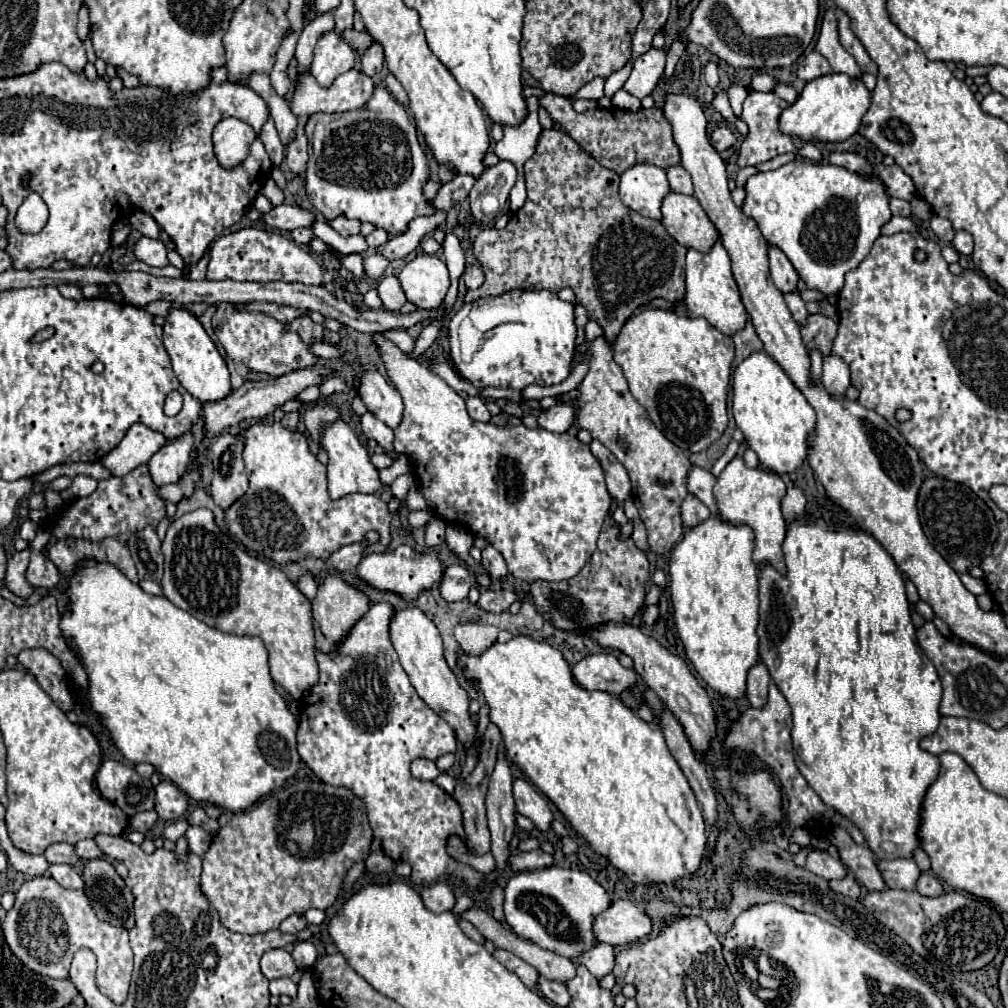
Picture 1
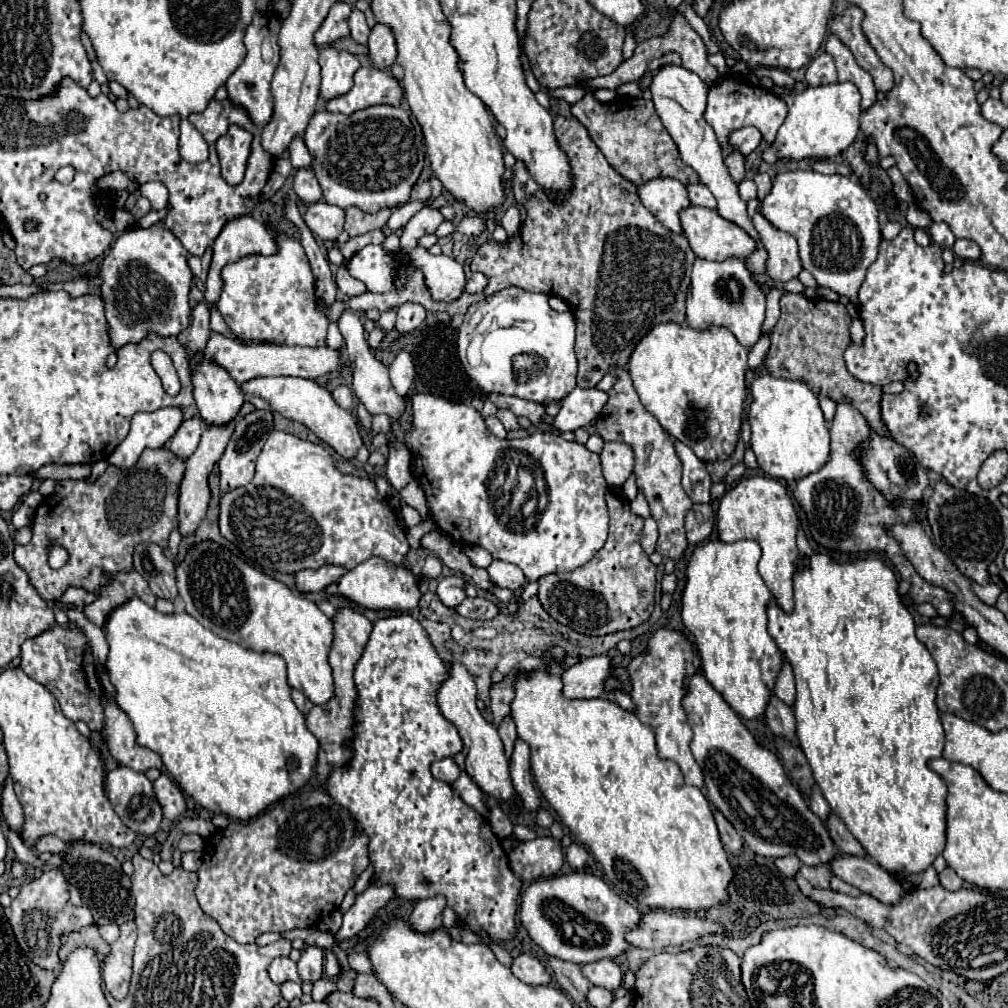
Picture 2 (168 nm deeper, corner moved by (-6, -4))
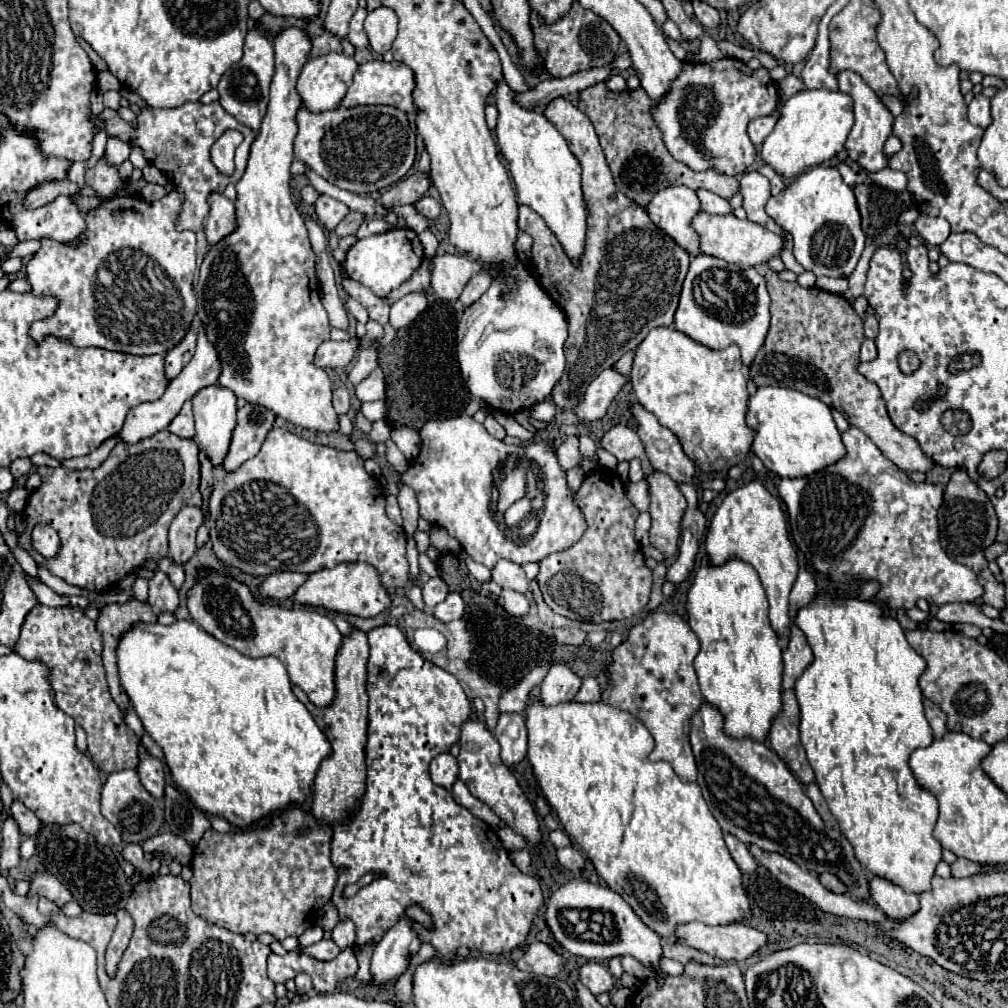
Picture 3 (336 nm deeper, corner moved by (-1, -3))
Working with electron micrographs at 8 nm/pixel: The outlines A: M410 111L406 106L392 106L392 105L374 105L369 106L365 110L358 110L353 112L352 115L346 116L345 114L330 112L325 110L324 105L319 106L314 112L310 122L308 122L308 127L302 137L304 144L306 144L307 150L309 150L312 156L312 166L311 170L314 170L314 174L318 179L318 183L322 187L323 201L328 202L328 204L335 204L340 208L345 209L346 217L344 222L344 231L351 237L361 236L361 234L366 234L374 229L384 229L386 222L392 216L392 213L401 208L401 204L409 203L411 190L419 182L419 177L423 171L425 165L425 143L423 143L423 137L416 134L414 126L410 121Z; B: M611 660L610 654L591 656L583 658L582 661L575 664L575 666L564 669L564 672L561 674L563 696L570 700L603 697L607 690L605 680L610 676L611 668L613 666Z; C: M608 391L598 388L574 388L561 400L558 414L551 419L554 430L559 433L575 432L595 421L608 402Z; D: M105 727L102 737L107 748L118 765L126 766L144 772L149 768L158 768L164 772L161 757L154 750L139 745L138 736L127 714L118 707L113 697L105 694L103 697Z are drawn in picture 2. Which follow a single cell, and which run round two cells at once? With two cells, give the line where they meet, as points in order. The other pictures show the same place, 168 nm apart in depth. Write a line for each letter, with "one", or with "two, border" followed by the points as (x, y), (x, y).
A: two, border (400, 204), (384, 206), (372, 212), (364, 211), (355, 205), (350, 205), (345, 209)
B: one
C: one
D: one

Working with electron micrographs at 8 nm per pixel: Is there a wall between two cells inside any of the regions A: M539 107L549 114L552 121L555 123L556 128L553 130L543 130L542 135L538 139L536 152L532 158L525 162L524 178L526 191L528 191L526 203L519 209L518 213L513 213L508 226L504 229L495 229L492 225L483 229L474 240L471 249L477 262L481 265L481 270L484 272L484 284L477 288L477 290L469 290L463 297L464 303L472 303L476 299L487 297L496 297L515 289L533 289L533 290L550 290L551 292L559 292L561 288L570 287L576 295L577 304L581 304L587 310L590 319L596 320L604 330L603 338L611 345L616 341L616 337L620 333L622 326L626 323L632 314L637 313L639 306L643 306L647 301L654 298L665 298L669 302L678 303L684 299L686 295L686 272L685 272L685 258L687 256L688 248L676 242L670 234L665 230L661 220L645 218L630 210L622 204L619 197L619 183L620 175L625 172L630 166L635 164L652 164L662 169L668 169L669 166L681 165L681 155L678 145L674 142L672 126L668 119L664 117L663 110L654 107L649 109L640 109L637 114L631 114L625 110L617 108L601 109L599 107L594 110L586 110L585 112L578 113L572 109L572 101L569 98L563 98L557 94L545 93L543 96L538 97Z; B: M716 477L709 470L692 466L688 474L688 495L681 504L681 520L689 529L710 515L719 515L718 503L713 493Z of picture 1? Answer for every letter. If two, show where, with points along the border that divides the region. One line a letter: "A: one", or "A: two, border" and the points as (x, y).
A: two, border (556, 127), (565, 131), (602, 166), (615, 171), (619, 175)
B: two, border (688, 493), (693, 493), (711, 514)

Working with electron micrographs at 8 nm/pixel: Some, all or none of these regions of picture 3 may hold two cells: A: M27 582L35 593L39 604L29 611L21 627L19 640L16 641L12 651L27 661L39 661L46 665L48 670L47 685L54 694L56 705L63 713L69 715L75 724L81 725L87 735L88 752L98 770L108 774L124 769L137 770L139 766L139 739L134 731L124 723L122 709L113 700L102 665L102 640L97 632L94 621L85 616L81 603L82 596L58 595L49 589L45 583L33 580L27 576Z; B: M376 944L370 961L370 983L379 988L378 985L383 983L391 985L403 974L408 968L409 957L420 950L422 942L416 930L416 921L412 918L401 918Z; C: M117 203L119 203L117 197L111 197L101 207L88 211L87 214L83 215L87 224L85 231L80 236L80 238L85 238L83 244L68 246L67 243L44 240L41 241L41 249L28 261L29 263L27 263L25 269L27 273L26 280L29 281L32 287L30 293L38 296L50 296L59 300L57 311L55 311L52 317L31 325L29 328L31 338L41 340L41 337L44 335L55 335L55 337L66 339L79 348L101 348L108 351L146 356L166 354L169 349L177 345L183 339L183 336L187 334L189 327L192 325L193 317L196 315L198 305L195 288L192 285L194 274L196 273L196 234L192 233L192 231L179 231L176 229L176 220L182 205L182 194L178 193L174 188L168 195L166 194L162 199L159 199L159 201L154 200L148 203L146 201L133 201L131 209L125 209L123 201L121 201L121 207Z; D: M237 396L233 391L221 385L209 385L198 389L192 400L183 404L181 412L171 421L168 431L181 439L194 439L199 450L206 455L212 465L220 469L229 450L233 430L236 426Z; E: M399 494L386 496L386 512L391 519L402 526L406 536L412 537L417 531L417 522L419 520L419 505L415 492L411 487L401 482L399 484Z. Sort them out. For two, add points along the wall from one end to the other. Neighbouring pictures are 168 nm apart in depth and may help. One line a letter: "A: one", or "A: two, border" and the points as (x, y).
A: two, border (39, 604), (43, 603), (46, 606), (52, 607), (79, 605)
B: one
C: one
D: two, border (192, 400), (191, 411), (195, 429), (194, 438)
E: two, border (396, 496), (395, 498), (403, 520), (402, 525)

